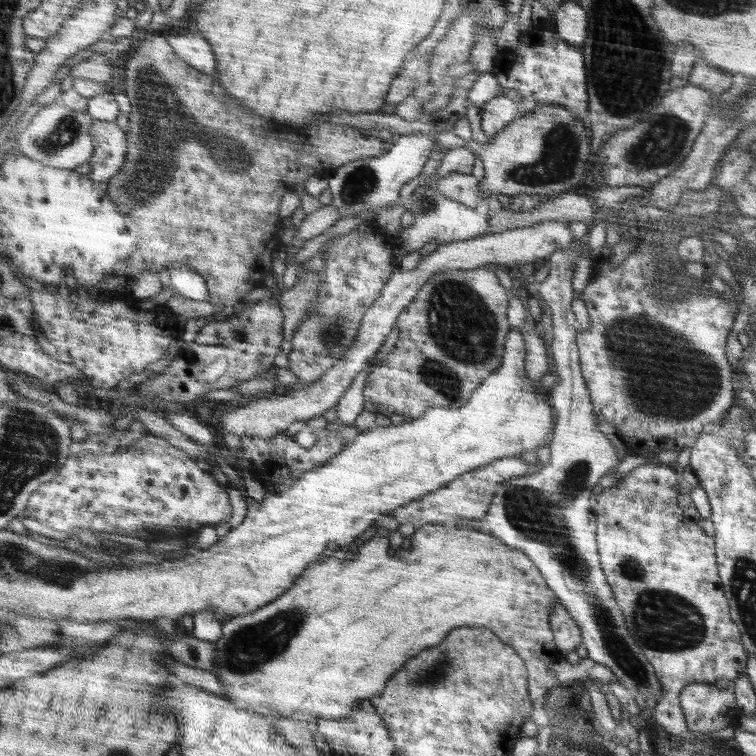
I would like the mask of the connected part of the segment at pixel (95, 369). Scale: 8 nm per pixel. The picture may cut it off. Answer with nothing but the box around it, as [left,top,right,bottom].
[31,284,184,389]

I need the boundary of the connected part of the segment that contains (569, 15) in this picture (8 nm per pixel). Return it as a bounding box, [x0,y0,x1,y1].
[551,1,587,48]

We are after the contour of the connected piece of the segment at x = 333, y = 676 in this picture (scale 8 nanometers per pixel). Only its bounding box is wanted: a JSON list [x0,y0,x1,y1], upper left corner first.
[214,524,560,735]

